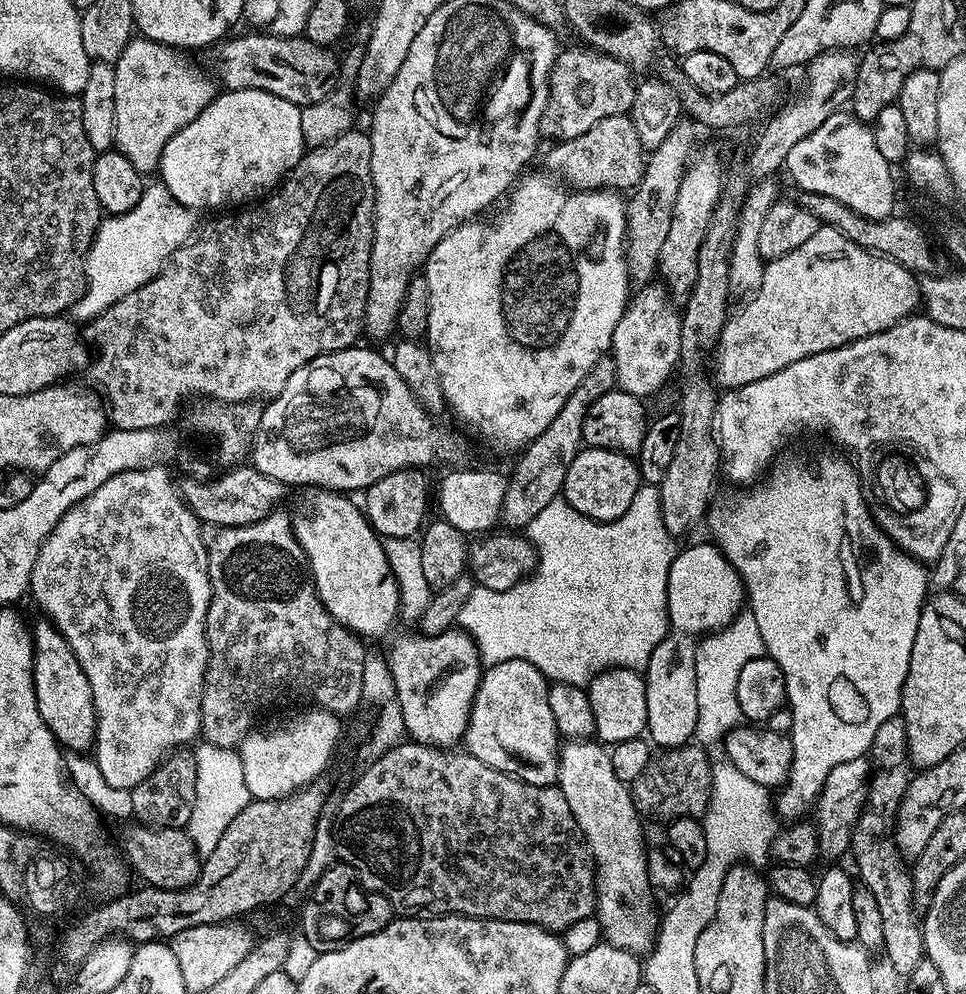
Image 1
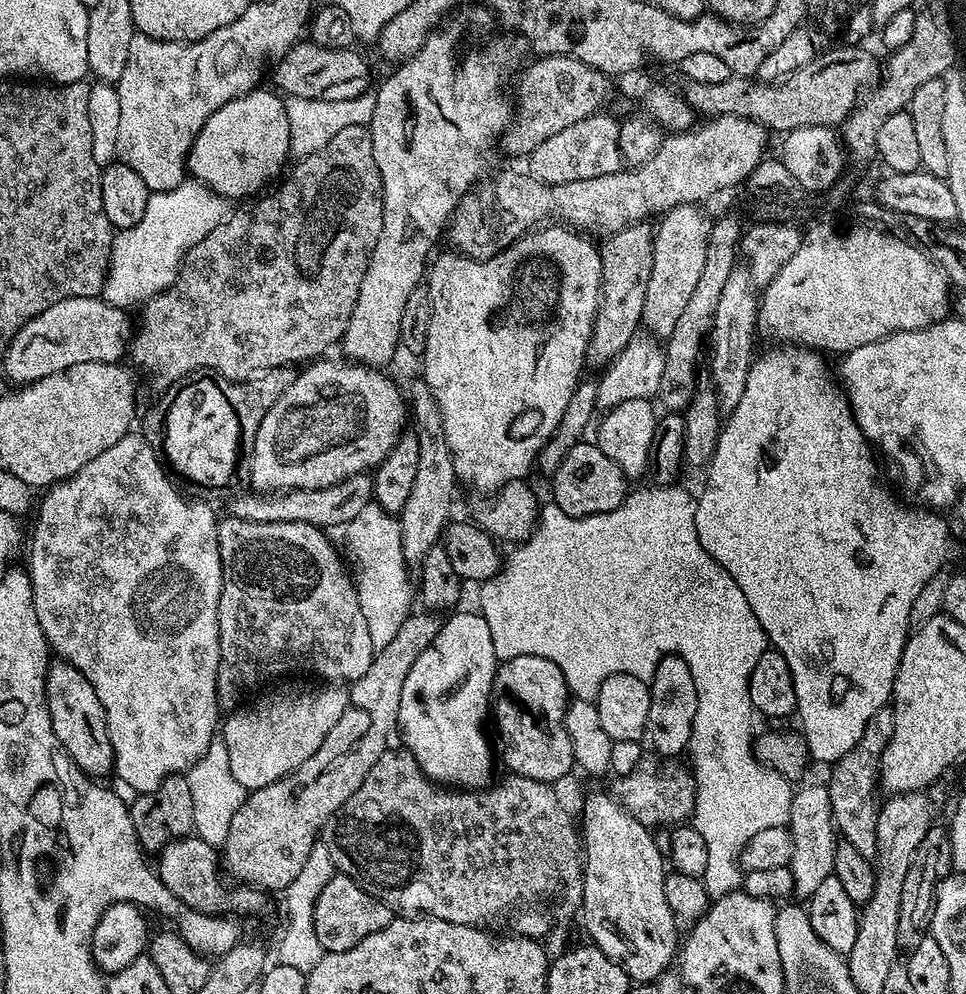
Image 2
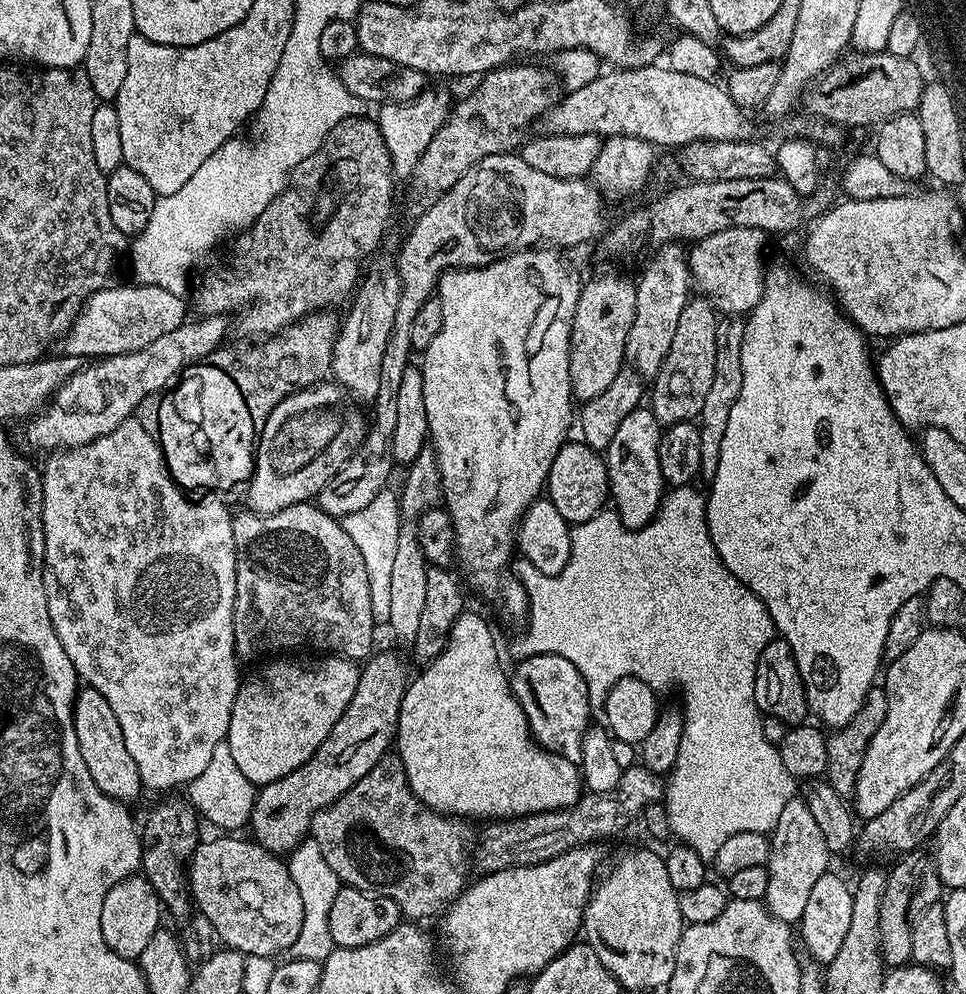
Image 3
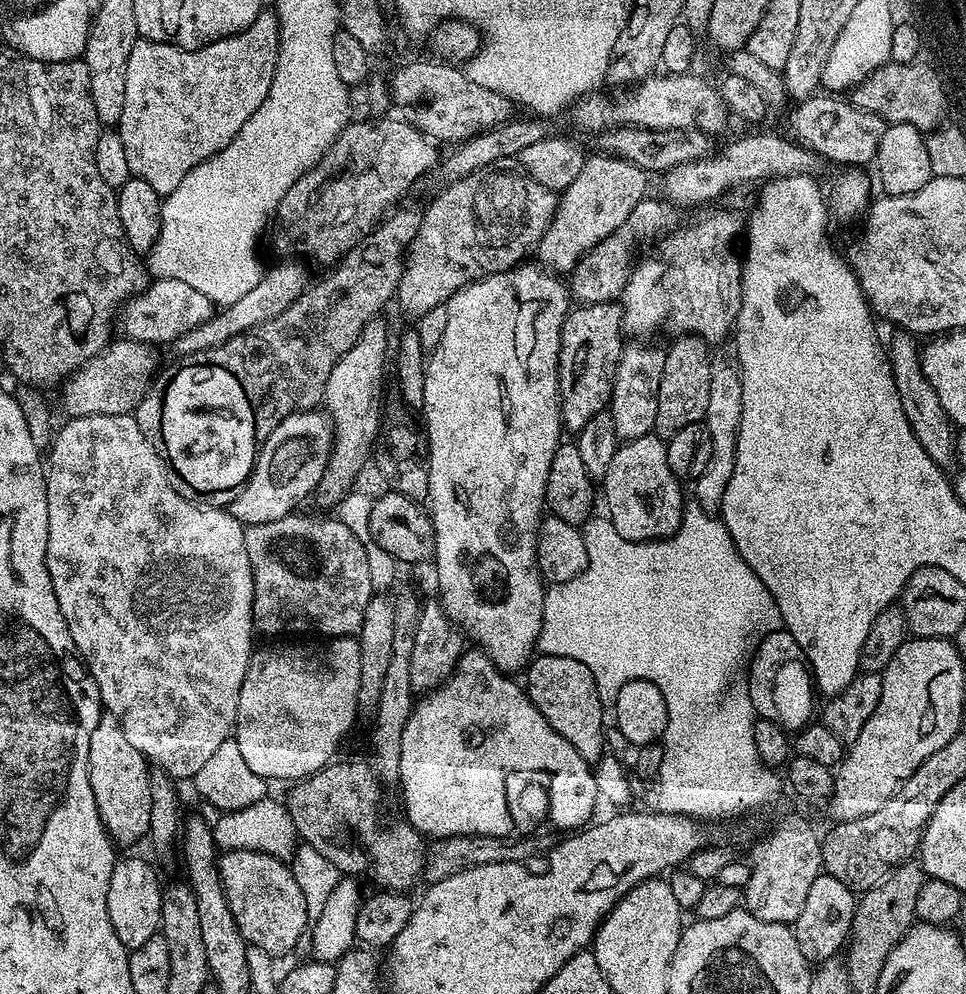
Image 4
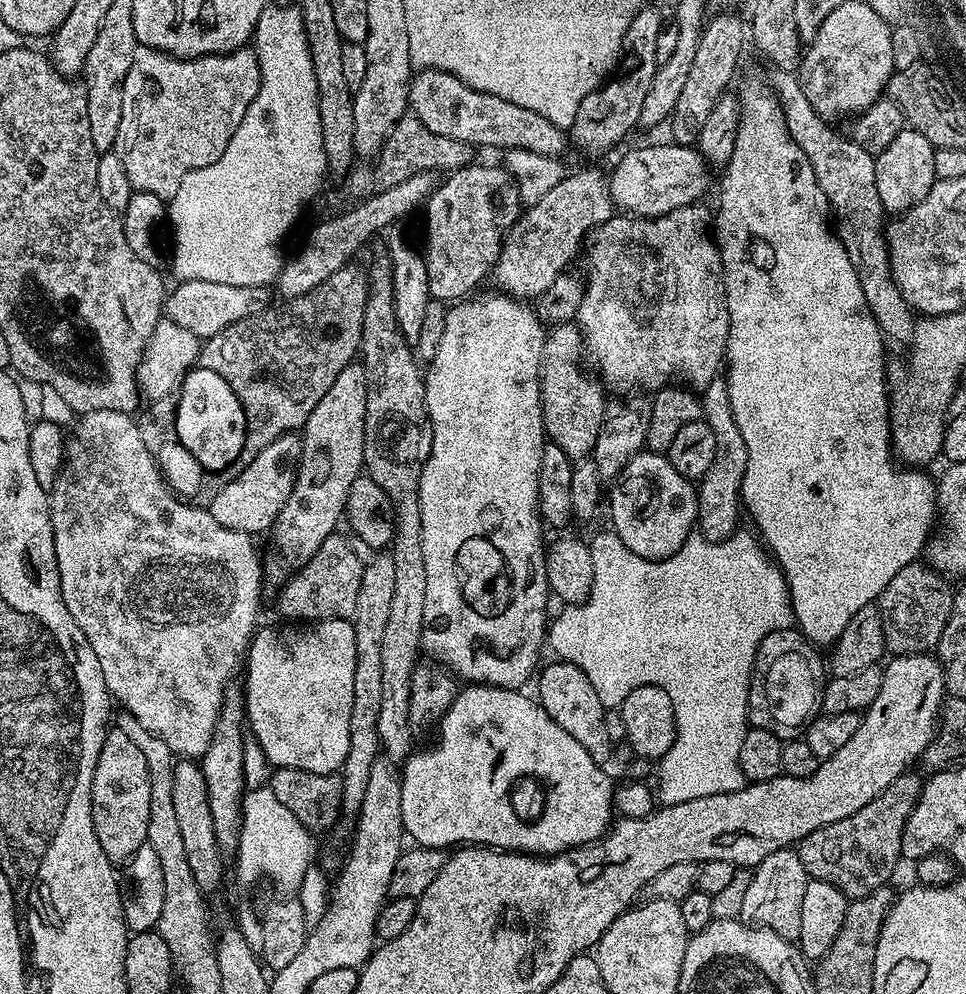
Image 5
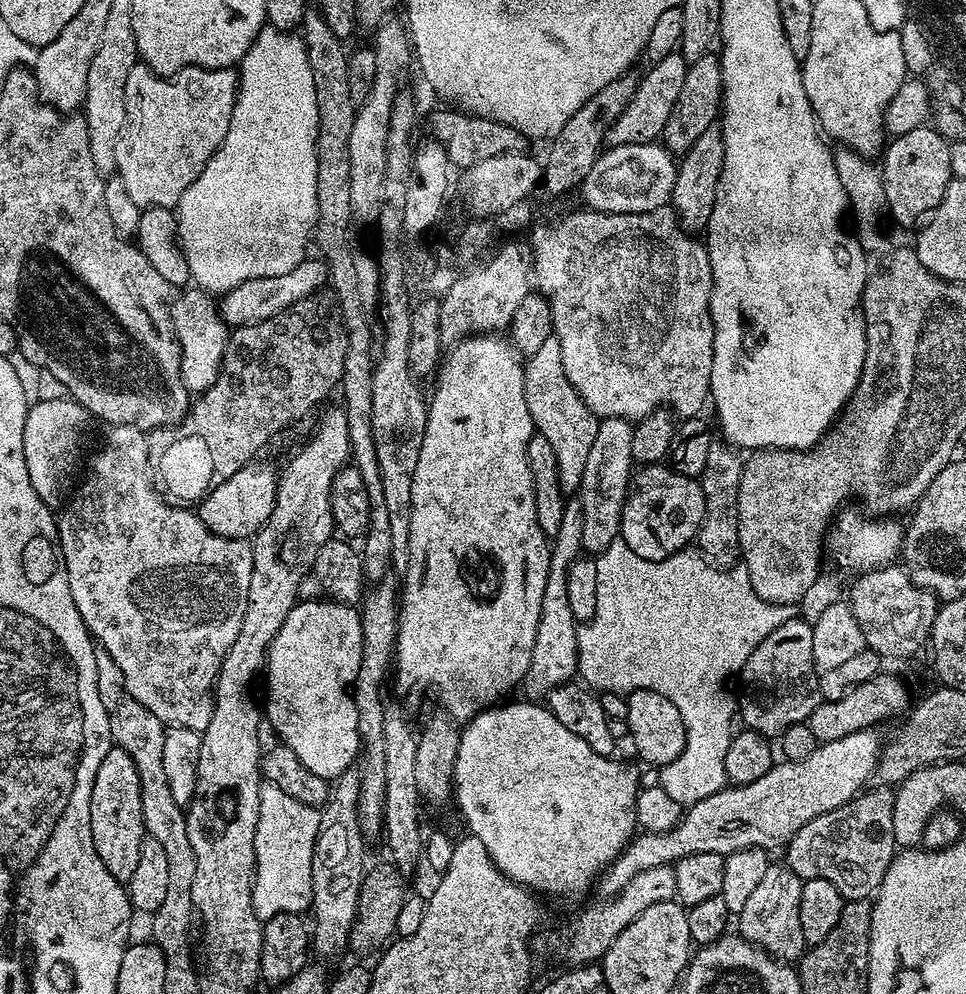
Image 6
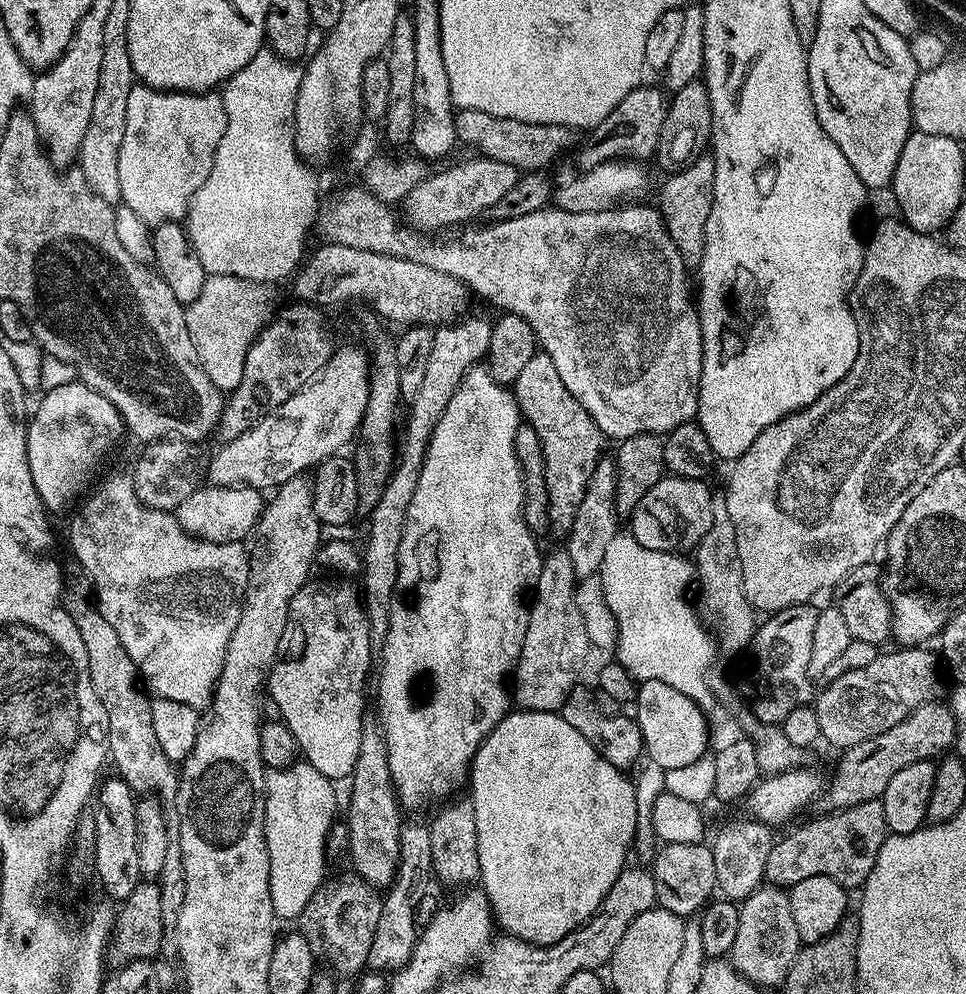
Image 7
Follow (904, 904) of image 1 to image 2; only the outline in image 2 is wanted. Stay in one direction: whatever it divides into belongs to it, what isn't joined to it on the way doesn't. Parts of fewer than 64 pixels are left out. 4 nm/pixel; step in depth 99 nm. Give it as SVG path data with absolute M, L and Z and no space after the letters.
M886 706L878 710L878 714L870 718L870 722L866 722L866 730L862 730L862 738L858 738L854 748L841 760L831 765L832 781L827 781L826 784L832 807L832 818L835 821L835 831L845 843L854 846L858 854L869 858L875 857L876 854L876 827L882 803L882 796L878 791L880 759L890 742L890 734L894 734L894 718L891 707Z

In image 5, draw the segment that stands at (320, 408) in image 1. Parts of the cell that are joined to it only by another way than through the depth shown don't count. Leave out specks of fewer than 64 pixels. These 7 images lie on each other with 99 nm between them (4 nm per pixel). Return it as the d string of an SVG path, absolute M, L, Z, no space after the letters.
M299 435L274 436L268 444L210 503L210 511L218 526L226 526L226 530L238 530L249 534L267 533L278 518L278 510L290 498L290 490L294 490L296 470L300 466Z

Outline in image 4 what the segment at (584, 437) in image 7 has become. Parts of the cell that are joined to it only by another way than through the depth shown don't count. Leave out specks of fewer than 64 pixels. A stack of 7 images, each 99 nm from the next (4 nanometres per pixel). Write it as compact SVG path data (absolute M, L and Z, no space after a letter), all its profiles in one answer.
M619 303L581 304L569 311L562 326L558 354L560 423L567 431L569 428L572 434L579 434L590 418L601 415L609 407L616 364L625 347Z

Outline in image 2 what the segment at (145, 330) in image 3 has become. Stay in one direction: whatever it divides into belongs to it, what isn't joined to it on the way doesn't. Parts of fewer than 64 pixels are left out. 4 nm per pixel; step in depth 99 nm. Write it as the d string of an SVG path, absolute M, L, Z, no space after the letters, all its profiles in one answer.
M71 296L54 302L54 306L42 310L42 314L30 318L30 322L20 327L2 358L4 372L13 380L13 385L23 386L46 378L50 374L58 374L58 370L78 366L78 362L115 364L123 361L134 335L134 320L133 317L131 320L128 315L125 309L106 303L100 296Z

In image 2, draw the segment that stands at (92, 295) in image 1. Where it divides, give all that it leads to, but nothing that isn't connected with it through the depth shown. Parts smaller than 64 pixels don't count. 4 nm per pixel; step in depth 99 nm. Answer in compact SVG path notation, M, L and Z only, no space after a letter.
M191 178L185 179L184 183L179 184L174 190L166 190L165 192L153 192L149 195L148 201L146 202L146 214L142 214L140 221L134 226L129 228L119 229L112 237L112 253L108 259L108 274L104 277L104 291L102 293L102 299L108 304L113 304L119 308L128 310L131 309L131 304L137 304L137 306L143 305L145 302L157 296L159 292L165 292L168 287L176 280L176 275L180 273L180 266L184 263L184 255L188 253L198 242L202 242L202 238L206 238L206 234L210 234L210 230L214 230L214 226L218 226L221 220L226 215L225 197L218 195L218 193L207 188L205 184L199 183Z

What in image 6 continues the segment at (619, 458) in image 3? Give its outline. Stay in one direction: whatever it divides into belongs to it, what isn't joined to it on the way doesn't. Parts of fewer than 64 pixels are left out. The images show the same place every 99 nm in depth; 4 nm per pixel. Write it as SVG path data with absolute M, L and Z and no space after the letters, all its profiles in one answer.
M663 463L650 464L641 467L639 471L633 475L631 487L635 490L629 491L628 498L624 502L624 509L622 510L622 522L620 523L620 535L619 539L626 542L626 546L630 546L630 550L634 550L634 554L638 554L638 558L646 558L647 560L664 560L667 556L673 556L675 552L683 552L689 547L688 544L697 539L698 533L700 531L700 523L704 517L704 495L702 494L702 486L700 485L699 479L683 476L678 474L671 468L671 466L665 466Z

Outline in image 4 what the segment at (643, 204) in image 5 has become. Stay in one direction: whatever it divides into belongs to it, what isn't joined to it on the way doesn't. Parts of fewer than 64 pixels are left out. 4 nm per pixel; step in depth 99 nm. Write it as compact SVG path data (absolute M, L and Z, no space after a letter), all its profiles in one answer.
M776 134L742 136L728 143L720 152L718 150L702 159L672 168L663 175L663 195L677 207L683 208L710 202L742 182L762 182L781 176L809 176L813 180L821 179L820 176L825 174L828 167L826 159L811 148L786 138Z

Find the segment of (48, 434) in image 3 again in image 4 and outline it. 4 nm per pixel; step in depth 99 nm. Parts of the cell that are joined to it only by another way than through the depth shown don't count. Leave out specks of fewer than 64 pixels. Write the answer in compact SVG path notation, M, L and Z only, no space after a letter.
M296 258L281 260L284 261L274 265L269 272L267 269L261 275L258 286L251 288L243 298L238 298L238 302L223 305L209 320L202 322L202 326L194 326L194 330L179 336L174 341L174 348L181 352L181 357L187 358L195 352L204 352L208 348L218 346L230 339L231 336L248 332L262 322L270 322L270 318L278 318L278 314L282 314L282 310L289 308L308 288L310 277L308 277L307 266L309 267L309 265Z

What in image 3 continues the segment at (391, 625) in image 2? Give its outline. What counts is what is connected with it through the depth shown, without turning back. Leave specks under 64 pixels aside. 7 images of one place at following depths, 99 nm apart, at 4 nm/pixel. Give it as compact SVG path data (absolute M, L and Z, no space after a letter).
M384 489L365 509L341 517L340 521L365 563L366 578L370 585L372 617L378 624L387 623L390 614L391 570L401 522L399 495L393 489Z

